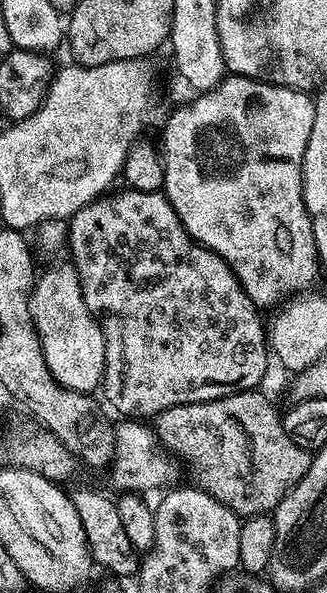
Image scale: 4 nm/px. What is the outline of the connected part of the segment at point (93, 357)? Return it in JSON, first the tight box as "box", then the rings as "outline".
{"box":[30,265,104,394],"outline":[[[73,265],[54,266],[37,275],[34,291],[30,293],[30,311],[38,339],[44,352],[44,360],[52,372],[54,379],[64,388],[75,390],[81,394],[97,391],[102,385],[104,376],[104,336],[98,322],[88,312],[82,295],[82,285]]]}

